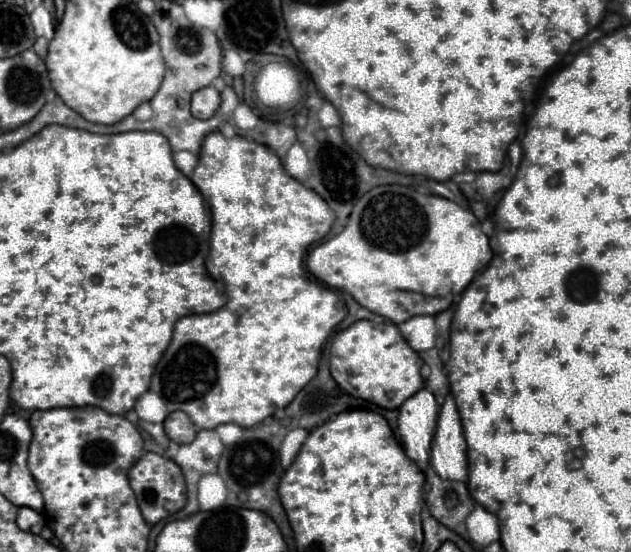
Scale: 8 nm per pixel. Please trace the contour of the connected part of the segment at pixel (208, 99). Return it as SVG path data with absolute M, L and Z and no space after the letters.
M207 85L203 89L199 89L193 99L191 99L191 113L197 119L209 119L215 115L215 111L221 105L221 95L213 85Z

